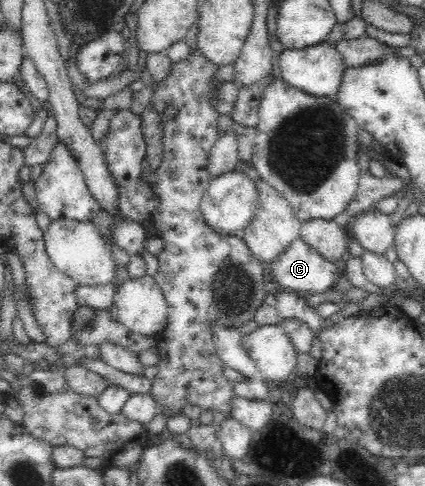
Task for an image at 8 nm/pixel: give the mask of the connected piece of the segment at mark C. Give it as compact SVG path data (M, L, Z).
M300 237L271 265L272 274L284 290L299 294L304 291L316 295L324 293L343 273L333 261L306 245Z

